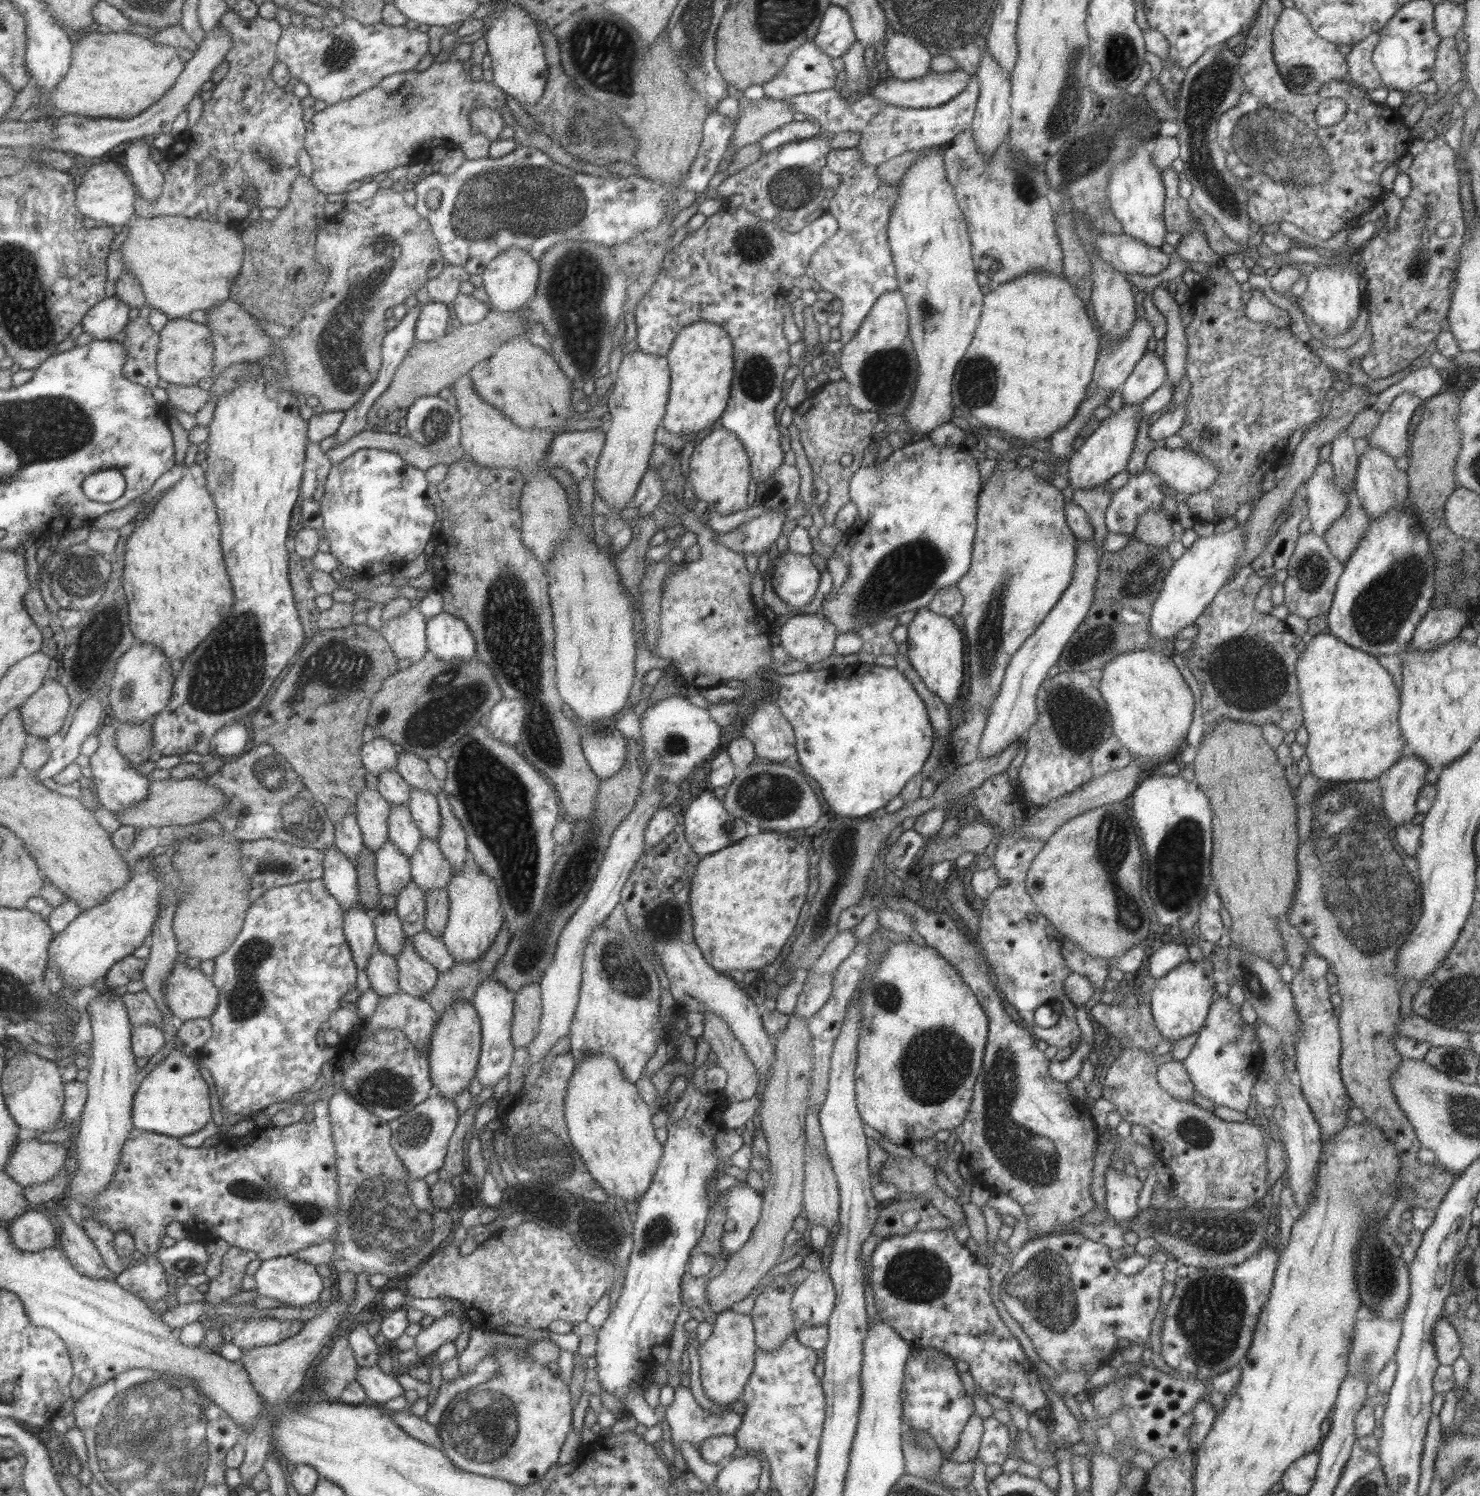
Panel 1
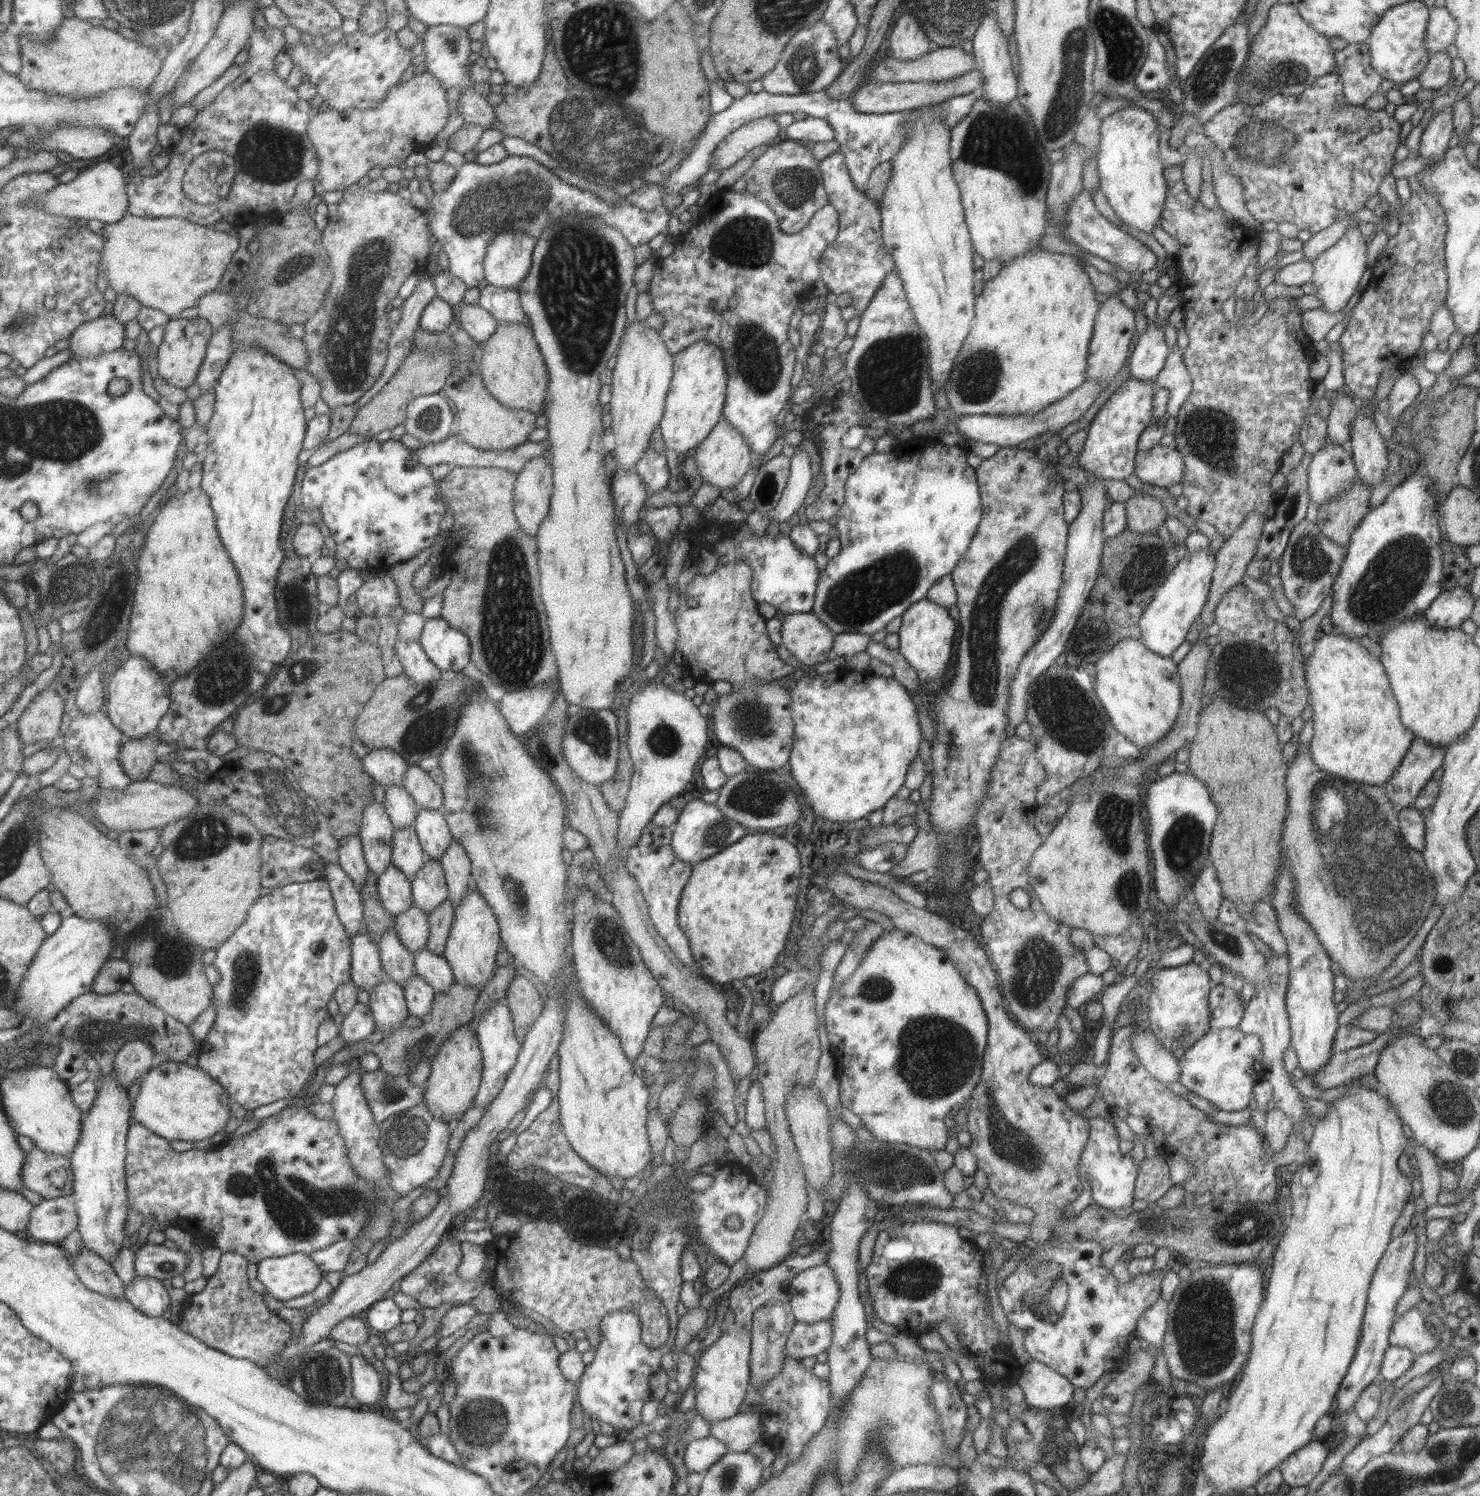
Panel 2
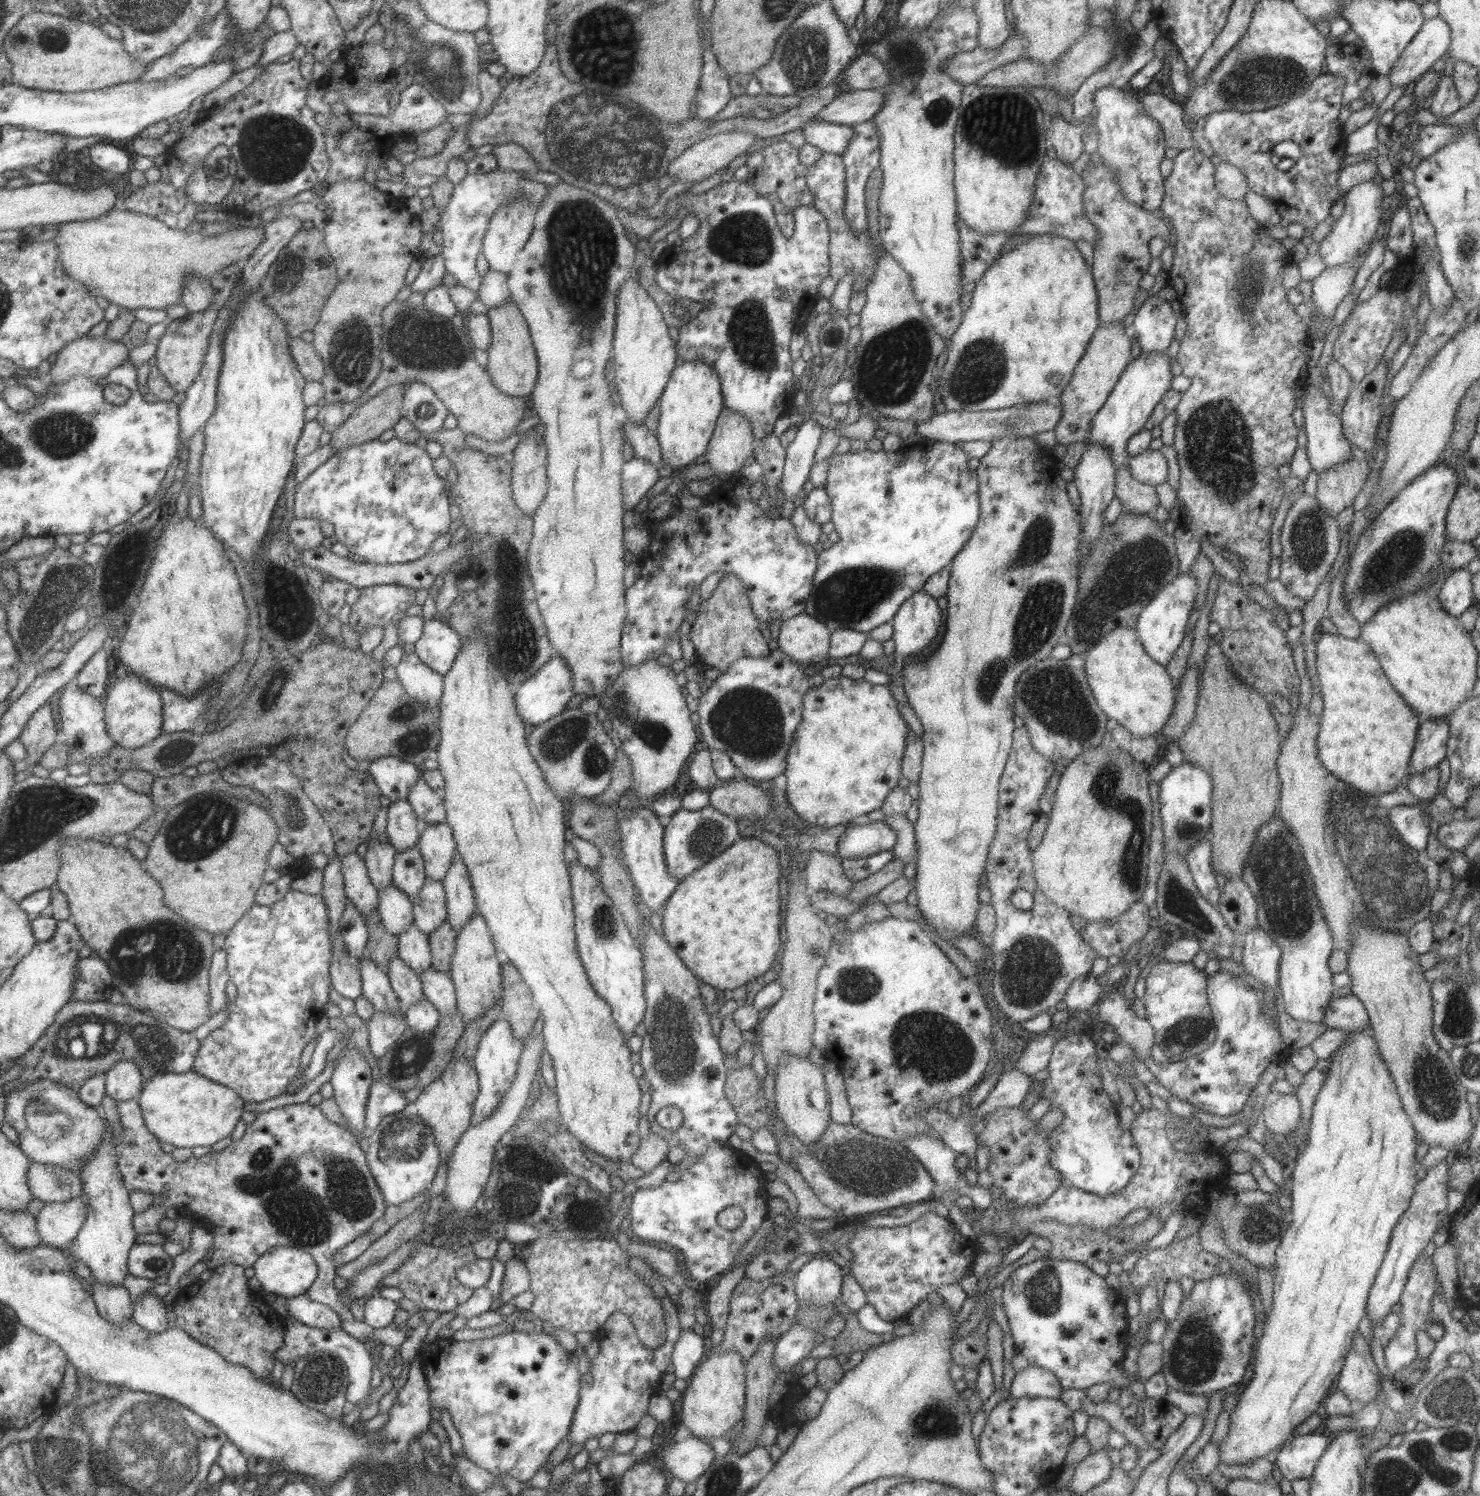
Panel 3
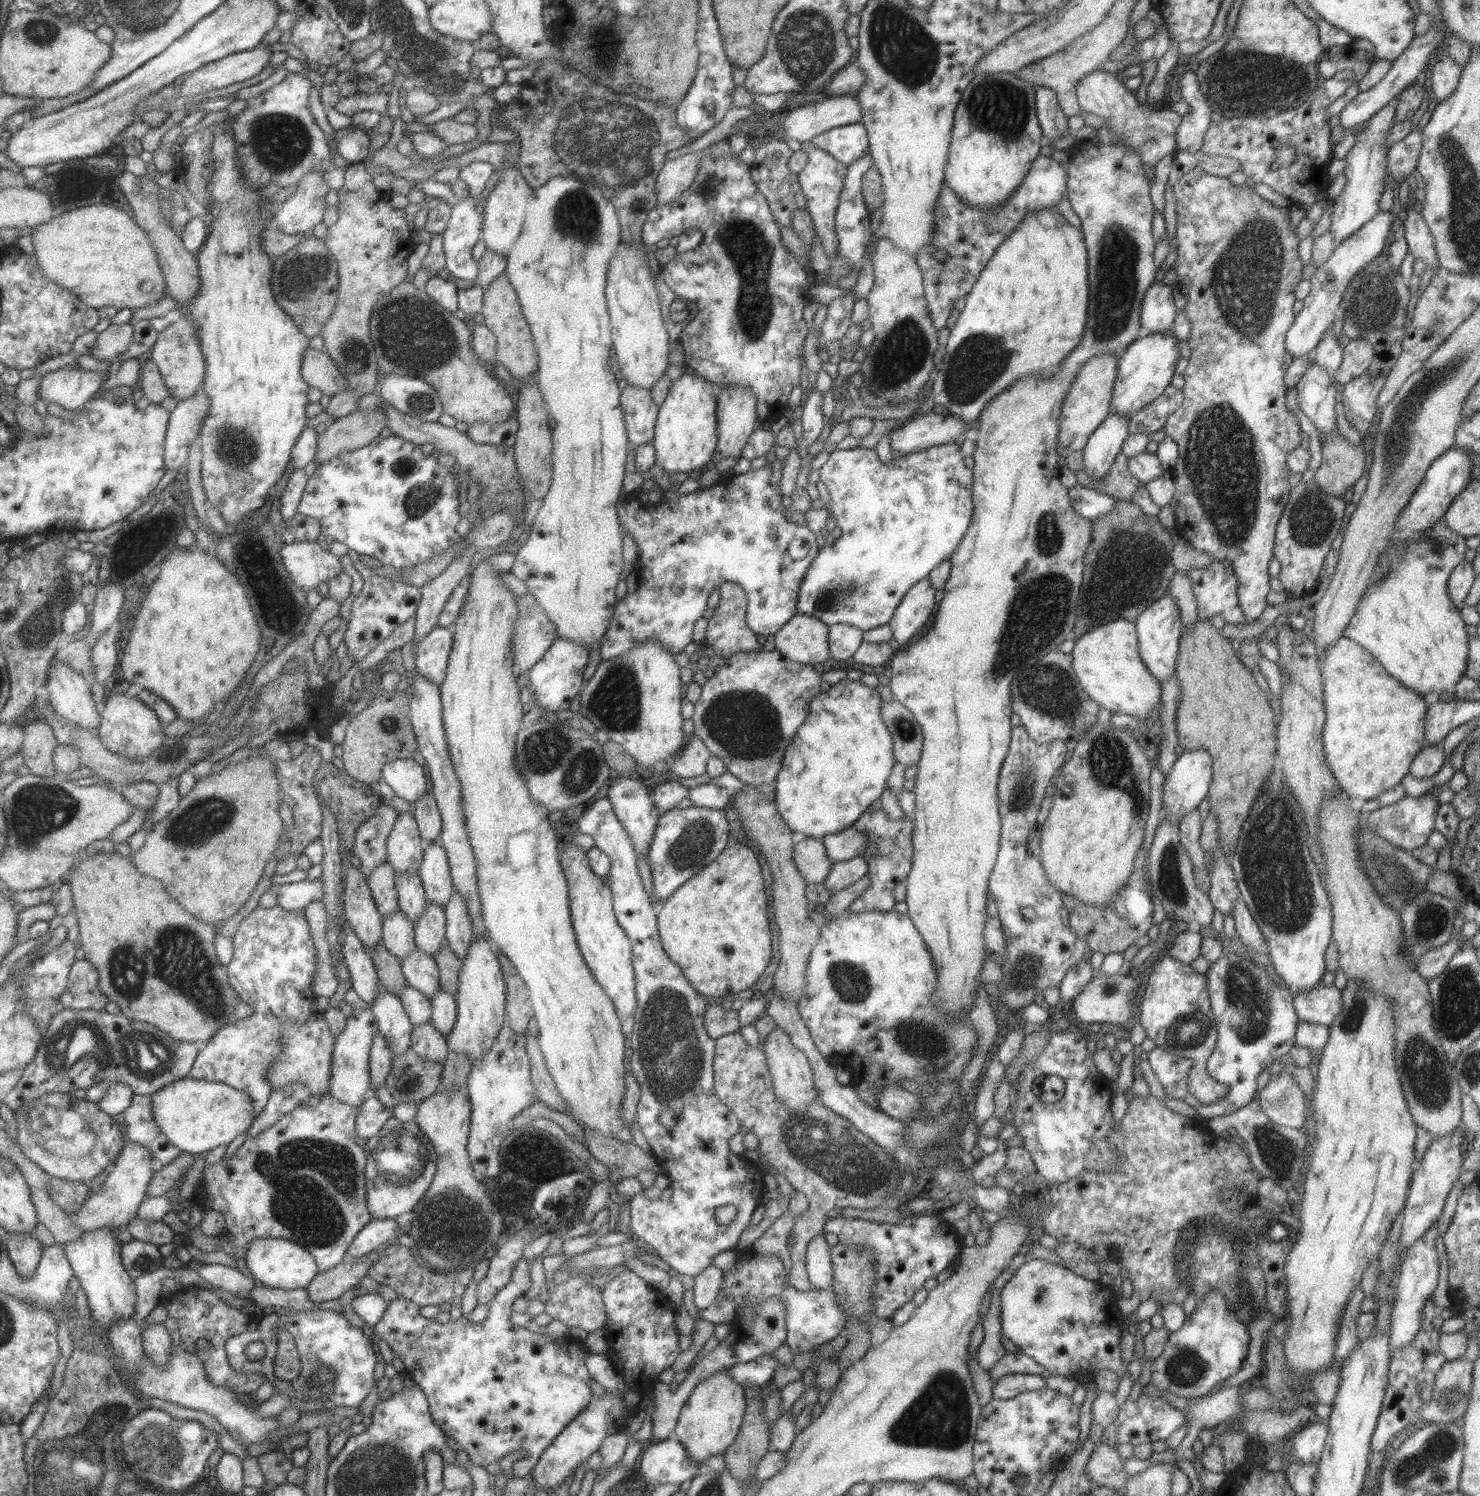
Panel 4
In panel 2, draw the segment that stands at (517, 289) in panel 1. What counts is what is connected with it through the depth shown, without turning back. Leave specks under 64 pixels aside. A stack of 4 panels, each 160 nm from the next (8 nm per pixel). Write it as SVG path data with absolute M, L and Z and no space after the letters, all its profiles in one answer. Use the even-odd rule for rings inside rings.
M499 231L487 241L483 258L484 279L489 285L516 290L531 266L536 240L517 231Z

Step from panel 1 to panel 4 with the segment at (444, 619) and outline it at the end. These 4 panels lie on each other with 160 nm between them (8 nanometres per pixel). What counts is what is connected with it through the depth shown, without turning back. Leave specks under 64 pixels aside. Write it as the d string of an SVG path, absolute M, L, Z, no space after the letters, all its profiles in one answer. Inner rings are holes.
M439 626L421 639L415 650L415 669L419 676L439 686L447 671L449 651L452 646L452 635L449 629Z

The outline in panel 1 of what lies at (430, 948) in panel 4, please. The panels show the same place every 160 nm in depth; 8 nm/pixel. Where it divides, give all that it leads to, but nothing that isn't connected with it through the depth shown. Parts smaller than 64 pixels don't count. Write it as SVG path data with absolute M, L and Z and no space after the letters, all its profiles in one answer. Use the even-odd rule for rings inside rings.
M422 838L409 859L410 880L424 893L445 889L454 871L435 838Z

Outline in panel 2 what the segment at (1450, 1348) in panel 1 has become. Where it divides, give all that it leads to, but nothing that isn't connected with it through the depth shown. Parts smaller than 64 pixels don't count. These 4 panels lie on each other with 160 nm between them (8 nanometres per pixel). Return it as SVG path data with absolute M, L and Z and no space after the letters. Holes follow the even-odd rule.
M1415 1306L1394 1318L1388 1344L1408 1348L1417 1356L1437 1349L1440 1340L1436 1336L1432 1325L1424 1321L1424 1315Z

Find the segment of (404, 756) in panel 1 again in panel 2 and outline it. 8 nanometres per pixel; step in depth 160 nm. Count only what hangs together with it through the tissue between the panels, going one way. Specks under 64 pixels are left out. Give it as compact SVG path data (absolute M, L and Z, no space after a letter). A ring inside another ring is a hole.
M417 764L408 765L404 774L402 787L415 801L419 808L432 808L440 810L442 807L441 787L427 775Z

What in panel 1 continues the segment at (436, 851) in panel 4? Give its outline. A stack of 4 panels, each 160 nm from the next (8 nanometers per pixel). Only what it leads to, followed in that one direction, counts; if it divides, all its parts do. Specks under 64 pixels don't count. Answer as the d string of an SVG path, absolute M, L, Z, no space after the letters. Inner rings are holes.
M410 787L408 809L422 838L437 838L441 826L436 796Z

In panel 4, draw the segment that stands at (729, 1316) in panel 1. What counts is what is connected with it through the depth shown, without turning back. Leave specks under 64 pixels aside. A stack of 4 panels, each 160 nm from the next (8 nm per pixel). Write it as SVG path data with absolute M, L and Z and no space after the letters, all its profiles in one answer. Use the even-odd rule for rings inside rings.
M727 1369L717 1371L696 1384L681 1407L673 1436L681 1444L692 1462L702 1467L709 1456L723 1454L735 1440L742 1423L746 1398L744 1388L737 1384L727 1373Z

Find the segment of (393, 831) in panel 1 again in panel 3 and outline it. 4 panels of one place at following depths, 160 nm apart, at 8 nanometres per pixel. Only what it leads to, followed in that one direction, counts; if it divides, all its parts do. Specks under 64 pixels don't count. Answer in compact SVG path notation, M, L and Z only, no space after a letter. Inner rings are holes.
M417 845L403 852L396 852L392 866L392 884L411 899L418 894L425 882L424 862Z

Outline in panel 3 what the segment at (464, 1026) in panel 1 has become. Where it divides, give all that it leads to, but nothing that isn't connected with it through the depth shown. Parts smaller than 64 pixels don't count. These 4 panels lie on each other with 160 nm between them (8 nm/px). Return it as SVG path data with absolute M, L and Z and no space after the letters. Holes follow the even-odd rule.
M453 1058L447 1068L443 1069L443 1073L435 1078L435 1081L431 1082L413 1102L417 1108L416 1116L431 1128L441 1163L449 1160L461 1134L469 1128L478 1090L479 1083L477 1083L477 1075L471 1062L464 1058Z

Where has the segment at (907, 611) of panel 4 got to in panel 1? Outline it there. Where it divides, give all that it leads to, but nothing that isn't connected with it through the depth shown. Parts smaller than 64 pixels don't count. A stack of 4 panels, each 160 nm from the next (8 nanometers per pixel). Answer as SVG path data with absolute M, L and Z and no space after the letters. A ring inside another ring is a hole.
M923 607L907 625L907 658L924 685L947 706L959 704L957 693L963 678L963 636L952 620Z

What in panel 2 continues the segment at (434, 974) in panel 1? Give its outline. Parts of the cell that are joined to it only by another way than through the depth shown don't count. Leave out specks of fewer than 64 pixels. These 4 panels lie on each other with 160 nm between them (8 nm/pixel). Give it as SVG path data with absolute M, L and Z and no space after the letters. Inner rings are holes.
M414 974L406 980L402 989L408 1014L415 1018L424 1019L432 1008L435 992L431 985Z

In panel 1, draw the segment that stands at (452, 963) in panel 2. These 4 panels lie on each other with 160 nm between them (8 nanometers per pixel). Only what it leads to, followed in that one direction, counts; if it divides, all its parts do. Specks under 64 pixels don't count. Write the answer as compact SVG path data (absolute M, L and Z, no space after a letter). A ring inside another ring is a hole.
M478 866L455 870L451 881L445 886L448 892L448 919L440 939L455 963L471 962L486 953L493 944L498 930L504 924L496 884L481 874Z

